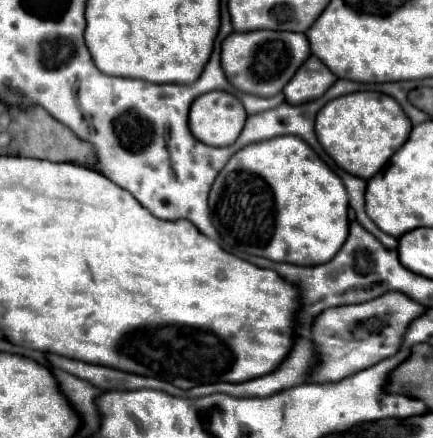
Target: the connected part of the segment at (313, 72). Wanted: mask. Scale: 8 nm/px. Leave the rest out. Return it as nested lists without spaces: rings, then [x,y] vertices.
[[[309,56],[299,72],[287,82],[287,88],[283,88],[285,100],[289,104],[305,104],[307,100],[315,100],[323,96],[333,84],[337,76],[315,56]]]

